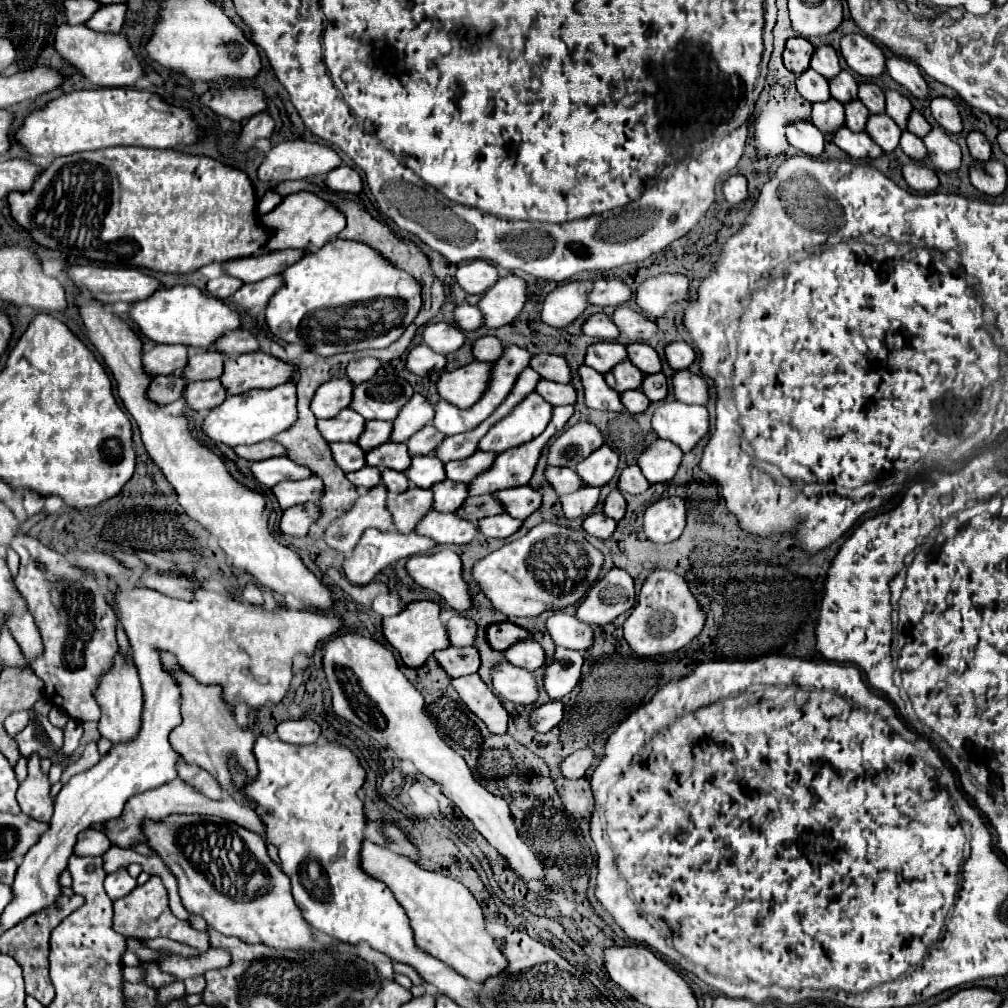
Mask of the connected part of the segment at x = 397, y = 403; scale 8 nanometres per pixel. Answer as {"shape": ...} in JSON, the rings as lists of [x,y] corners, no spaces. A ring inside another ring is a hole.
{"shape":[[[374,376],[372,380],[356,386],[352,410],[360,412],[366,420],[396,420],[402,406],[414,396],[414,386],[396,376]]]}

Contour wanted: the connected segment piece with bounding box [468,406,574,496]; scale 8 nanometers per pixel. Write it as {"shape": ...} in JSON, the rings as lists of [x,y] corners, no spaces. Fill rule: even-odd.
{"shape":[[[556,406],[548,428],[546,428],[540,436],[536,436],[536,440],[530,440],[528,444],[520,444],[520,446],[516,446],[516,448],[510,448],[508,452],[502,452],[502,454],[496,458],[496,464],[494,464],[494,468],[490,468],[490,472],[484,472],[484,474],[478,476],[478,480],[472,480],[472,482],[470,482],[470,486],[468,486],[470,496],[494,494],[494,492],[498,492],[498,490],[508,490],[508,488],[516,488],[516,486],[528,484],[530,478],[532,478],[532,474],[534,474],[534,470],[536,470],[536,464],[538,464],[538,460],[540,460],[540,456],[542,456],[542,448],[548,444],[548,440],[550,440],[554,434],[558,434],[558,432],[564,428],[564,424],[566,424],[568,418],[572,416],[572,412],[574,412],[572,406]]]}

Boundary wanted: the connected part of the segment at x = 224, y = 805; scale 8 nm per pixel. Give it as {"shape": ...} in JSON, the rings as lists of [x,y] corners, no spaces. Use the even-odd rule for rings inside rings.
{"shape":[[[180,778],[172,780],[170,784],[164,784],[156,790],[148,790],[140,796],[134,796],[132,800],[126,802],[124,810],[122,810],[122,816],[118,816],[116,820],[110,820],[106,822],[106,836],[110,838],[110,842],[118,848],[132,848],[134,844],[142,844],[146,840],[146,834],[142,832],[142,822],[144,820],[164,820],[168,818],[170,814],[200,814],[200,816],[218,816],[218,818],[224,818],[228,822],[234,822],[238,826],[244,826],[248,828],[250,832],[256,832],[260,836],[266,838],[266,832],[264,832],[264,824],[262,820],[258,818],[258,814],[250,808],[246,808],[244,804],[236,802],[234,798],[230,798],[228,794],[224,794],[222,800],[208,800],[206,796],[200,796],[200,792],[188,788],[188,784],[184,784]]]}

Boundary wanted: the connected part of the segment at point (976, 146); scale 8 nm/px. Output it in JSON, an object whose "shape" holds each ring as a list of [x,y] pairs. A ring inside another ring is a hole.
{"shape":[[[970,132],[968,134],[968,148],[970,148],[972,158],[978,160],[978,162],[988,162],[992,158],[990,144],[980,132]]]}

